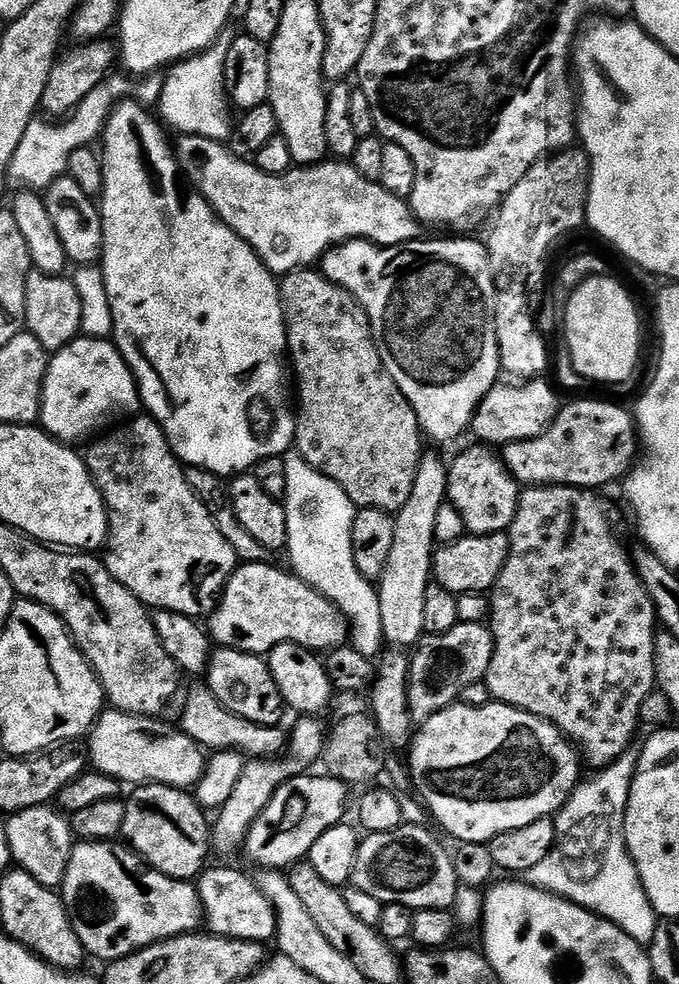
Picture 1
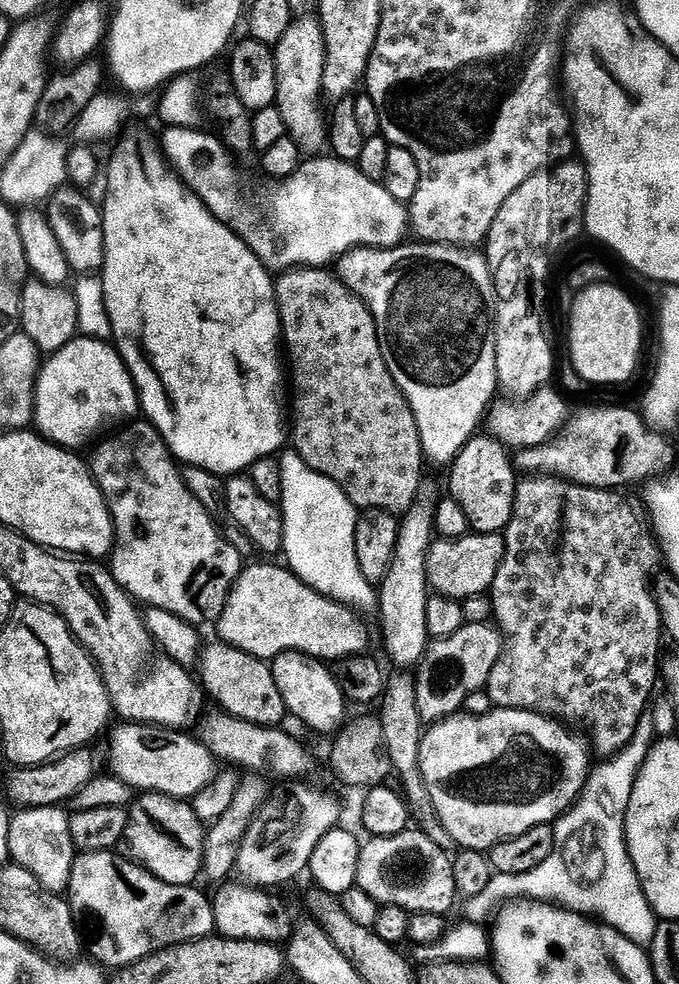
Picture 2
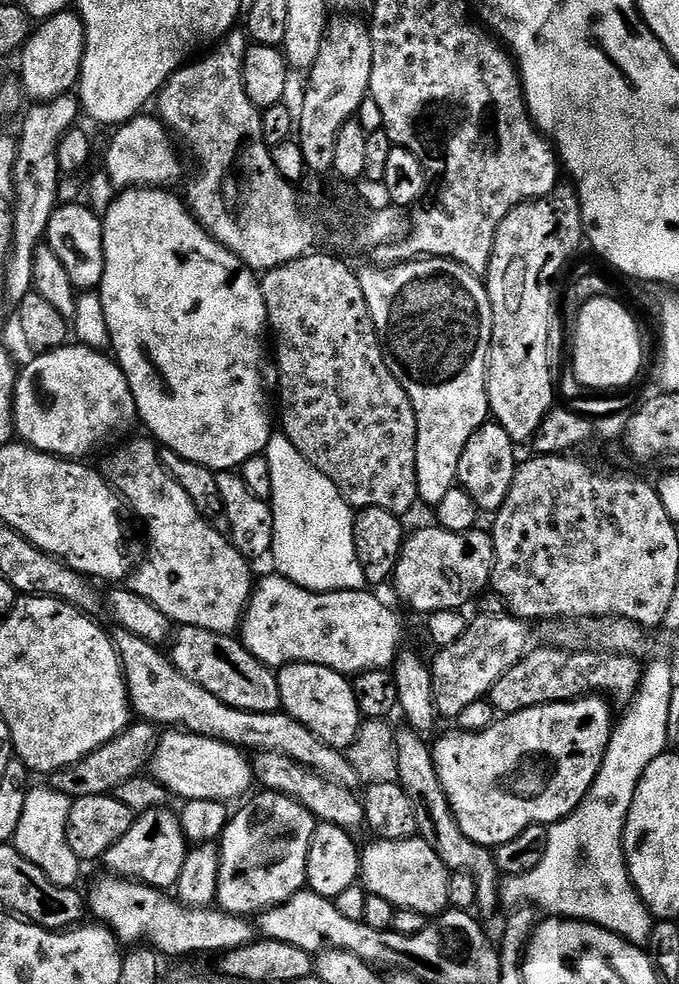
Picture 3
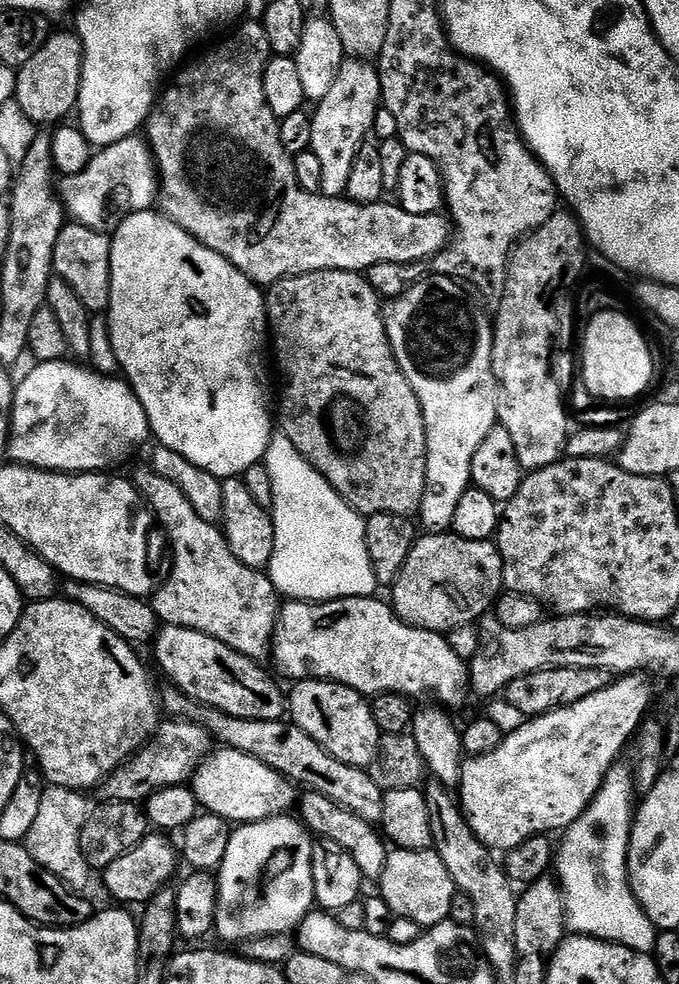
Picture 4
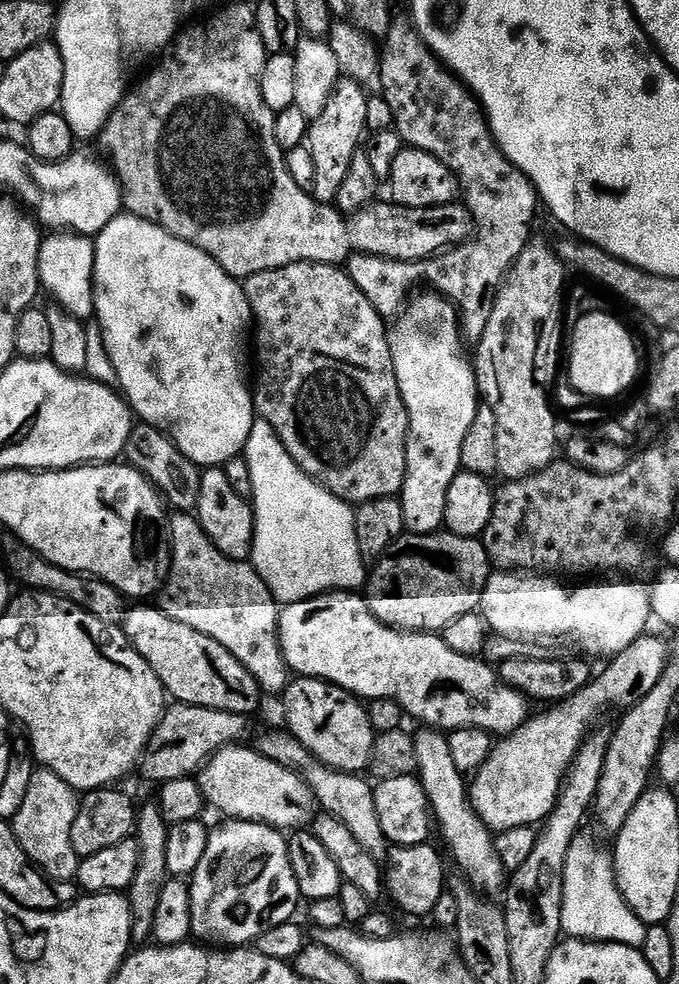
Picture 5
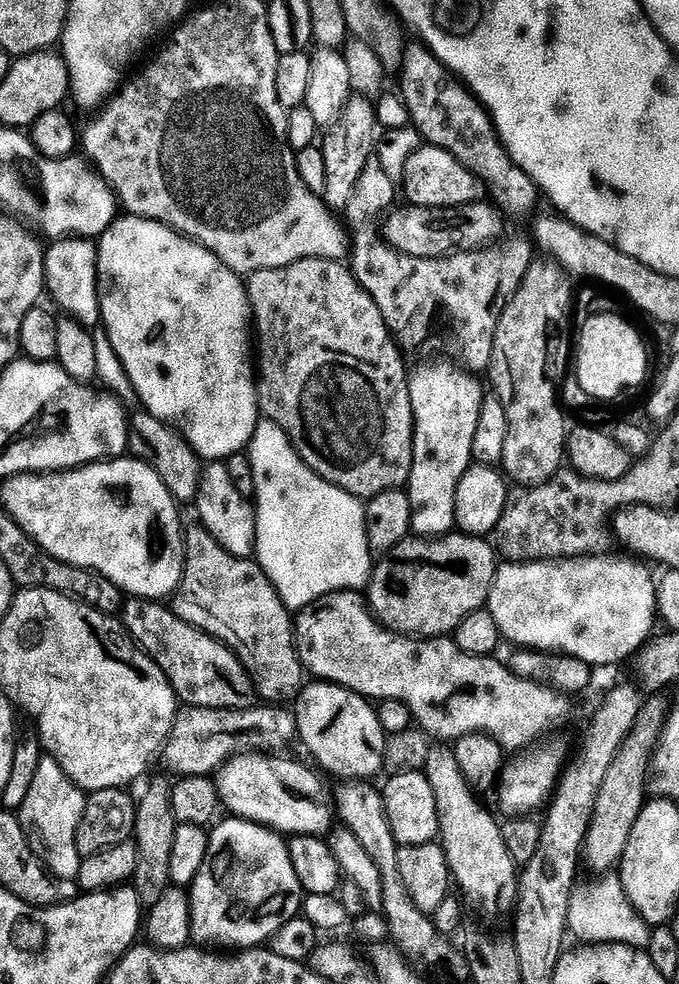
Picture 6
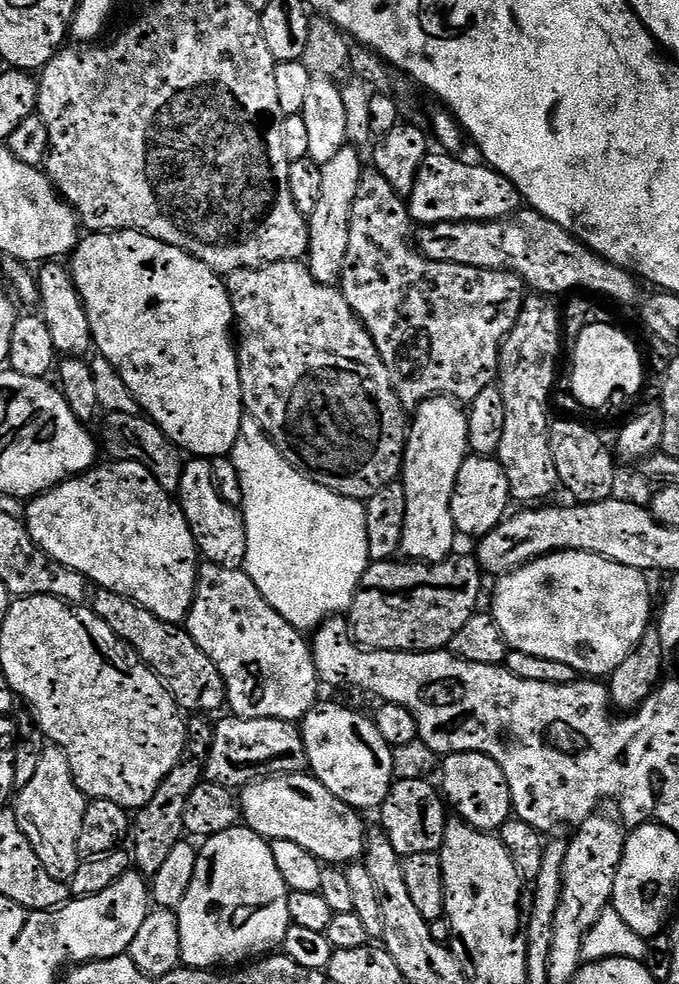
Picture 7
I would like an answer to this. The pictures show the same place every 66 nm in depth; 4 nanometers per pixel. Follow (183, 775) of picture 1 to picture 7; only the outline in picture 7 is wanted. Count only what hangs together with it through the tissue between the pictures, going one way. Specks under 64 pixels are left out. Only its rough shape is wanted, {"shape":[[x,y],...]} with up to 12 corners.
{"shape":[[311,774],[253,779],[247,827],[325,865],[363,857],[357,809]]}

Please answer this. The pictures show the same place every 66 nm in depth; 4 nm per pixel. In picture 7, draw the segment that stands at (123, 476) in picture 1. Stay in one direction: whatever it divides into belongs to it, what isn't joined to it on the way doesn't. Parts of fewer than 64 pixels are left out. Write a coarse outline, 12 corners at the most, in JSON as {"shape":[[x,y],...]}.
{"shape":[[204,562],[186,631],[239,719],[300,722],[305,633],[240,568]]}

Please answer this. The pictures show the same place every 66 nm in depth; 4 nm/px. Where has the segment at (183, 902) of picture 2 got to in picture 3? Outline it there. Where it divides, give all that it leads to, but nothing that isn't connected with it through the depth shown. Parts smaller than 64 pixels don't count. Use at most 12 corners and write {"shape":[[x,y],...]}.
{"shape":[[115,874],[87,893],[121,945],[223,954],[257,939],[243,916],[189,907]]}

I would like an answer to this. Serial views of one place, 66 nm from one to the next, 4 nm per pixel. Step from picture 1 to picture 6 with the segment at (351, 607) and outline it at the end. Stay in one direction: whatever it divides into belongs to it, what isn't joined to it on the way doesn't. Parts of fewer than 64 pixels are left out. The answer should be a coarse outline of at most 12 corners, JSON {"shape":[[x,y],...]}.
{"shape":[[276,424],[246,449],[255,559],[290,610],[360,590],[364,504]]}

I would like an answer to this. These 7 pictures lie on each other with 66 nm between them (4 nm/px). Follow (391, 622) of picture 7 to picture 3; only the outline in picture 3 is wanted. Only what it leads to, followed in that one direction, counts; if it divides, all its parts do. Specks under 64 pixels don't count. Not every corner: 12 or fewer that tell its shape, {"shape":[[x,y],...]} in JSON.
{"shape":[[487,531],[407,537],[396,592],[416,612],[457,611],[492,583]]}

